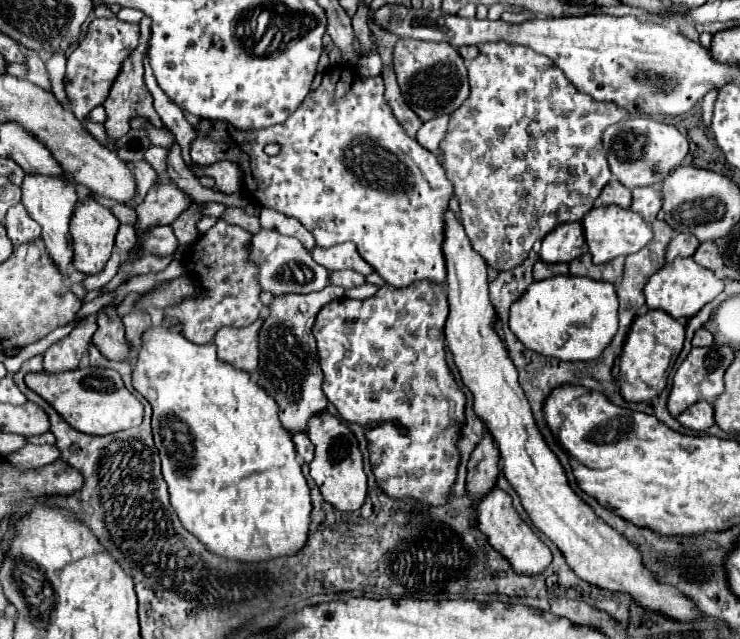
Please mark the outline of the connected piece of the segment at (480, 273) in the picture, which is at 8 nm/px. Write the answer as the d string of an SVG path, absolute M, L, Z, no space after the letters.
M451 210L445 212L445 232L443 232L443 256L445 256L445 268L447 268L447 296L449 296L449 316L445 322L445 336L449 350L453 354L453 362L461 374L463 384L473 394L473 410L475 414L485 422L487 432L495 440L501 460L503 460L503 474L509 480L509 484L515 488L515 492L521 498L521 504L525 512L529 514L531 522L539 532L543 532L565 556L565 562L569 568L587 584L611 590L611 592L627 592L637 606L641 606L647 612L663 612L663 616L675 618L675 620L699 620L701 610L695 604L689 604L677 588L669 588L669 584L657 582L657 578L641 564L641 554L633 544L629 544L627 536L621 536L615 528L605 524L605 520L597 518L591 506L587 506L569 486L563 466L559 464L557 456L549 450L545 444L541 432L535 426L529 402L525 400L525 394L521 392L521 386L517 382L517 368L509 356L505 340L495 332L495 308L489 300L489 280L487 280L487 264L485 260L471 248L471 242L463 230L463 224L455 218Z

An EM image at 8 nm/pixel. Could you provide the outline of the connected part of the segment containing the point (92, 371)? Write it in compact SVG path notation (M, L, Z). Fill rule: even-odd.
M83 368L61 374L27 374L25 384L47 400L63 420L85 434L113 434L139 426L143 420L143 404L125 388L121 376L107 368Z

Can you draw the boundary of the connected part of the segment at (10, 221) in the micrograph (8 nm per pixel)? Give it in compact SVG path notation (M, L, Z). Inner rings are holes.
M21 204L9 208L5 216L5 228L7 228L7 236L11 238L13 246L31 242L33 238L41 234L41 226L35 224L35 220L25 212L25 208L21 208Z

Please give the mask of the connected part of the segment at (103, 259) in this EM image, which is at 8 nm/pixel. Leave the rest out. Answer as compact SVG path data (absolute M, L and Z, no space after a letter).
M85 198L75 208L73 218L71 218L71 236L73 236L73 246L75 246L73 266L83 274L101 272L111 256L117 228L119 228L119 220L111 214L111 210L107 206L99 204L95 198Z

